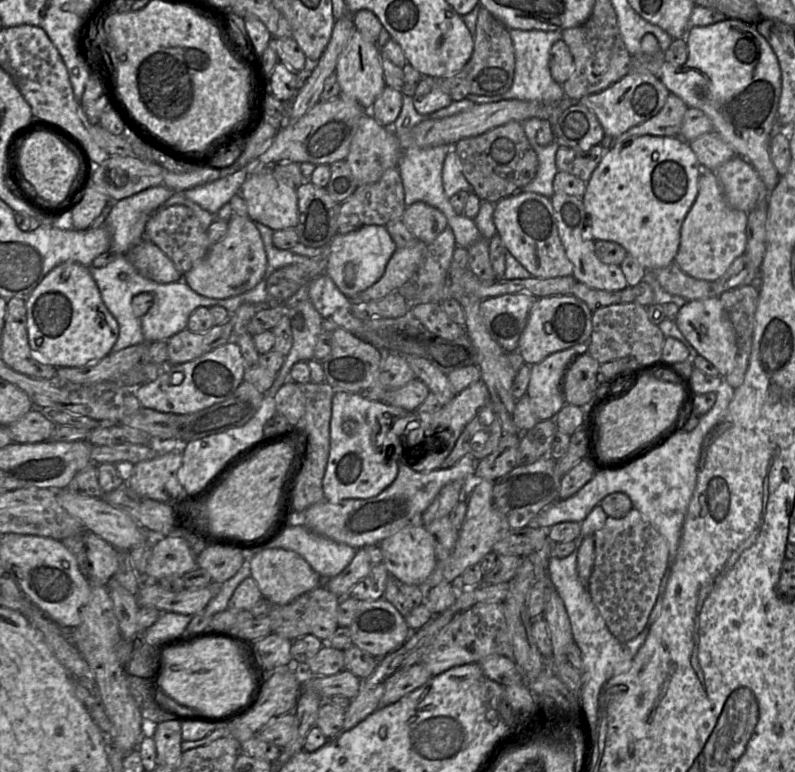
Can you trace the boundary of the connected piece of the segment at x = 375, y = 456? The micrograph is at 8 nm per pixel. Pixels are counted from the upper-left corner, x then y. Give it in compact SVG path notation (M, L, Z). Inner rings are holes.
M481 379L434 413L406 410L351 392L335 392L330 421L330 452L322 482L325 499L337 503L343 499L375 497L394 482L400 464L408 465L416 472L440 468L465 426L488 401L490 394Z

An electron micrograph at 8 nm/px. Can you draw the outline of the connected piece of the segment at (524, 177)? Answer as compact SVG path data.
M512 121L495 127L481 135L464 138L454 145L461 170L481 201L497 203L520 193L530 183L538 170L538 157L523 129L523 122Z

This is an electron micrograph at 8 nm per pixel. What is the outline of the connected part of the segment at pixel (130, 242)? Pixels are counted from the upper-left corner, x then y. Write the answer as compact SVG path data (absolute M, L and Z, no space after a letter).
M164 186L143 190L114 202L103 226L111 236L111 254L127 254L145 237L149 218L158 211L174 191Z

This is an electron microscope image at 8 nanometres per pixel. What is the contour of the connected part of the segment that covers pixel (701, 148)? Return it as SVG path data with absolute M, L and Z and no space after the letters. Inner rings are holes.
M714 135L701 137L688 144L704 171L715 172L720 165L735 157L733 150Z

